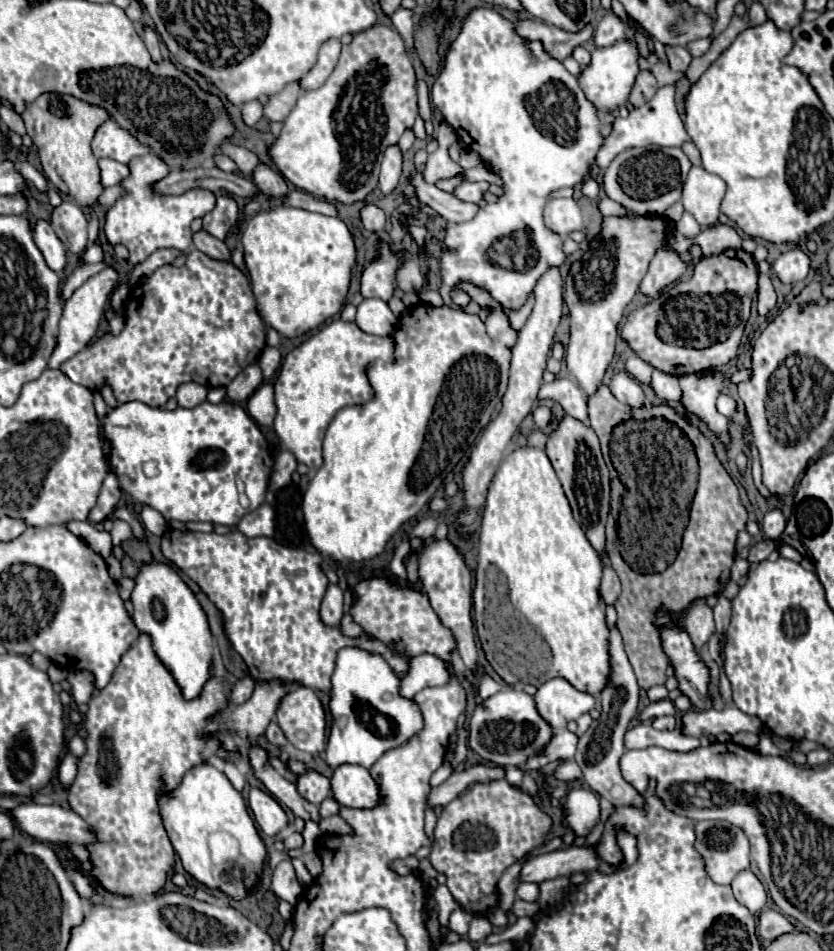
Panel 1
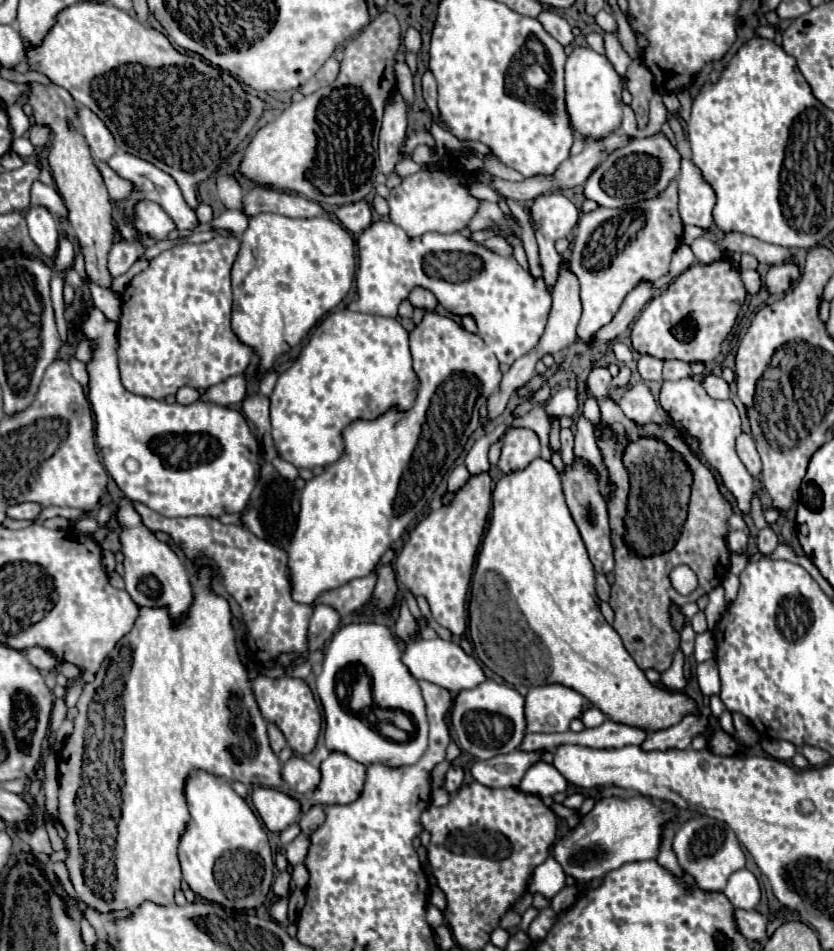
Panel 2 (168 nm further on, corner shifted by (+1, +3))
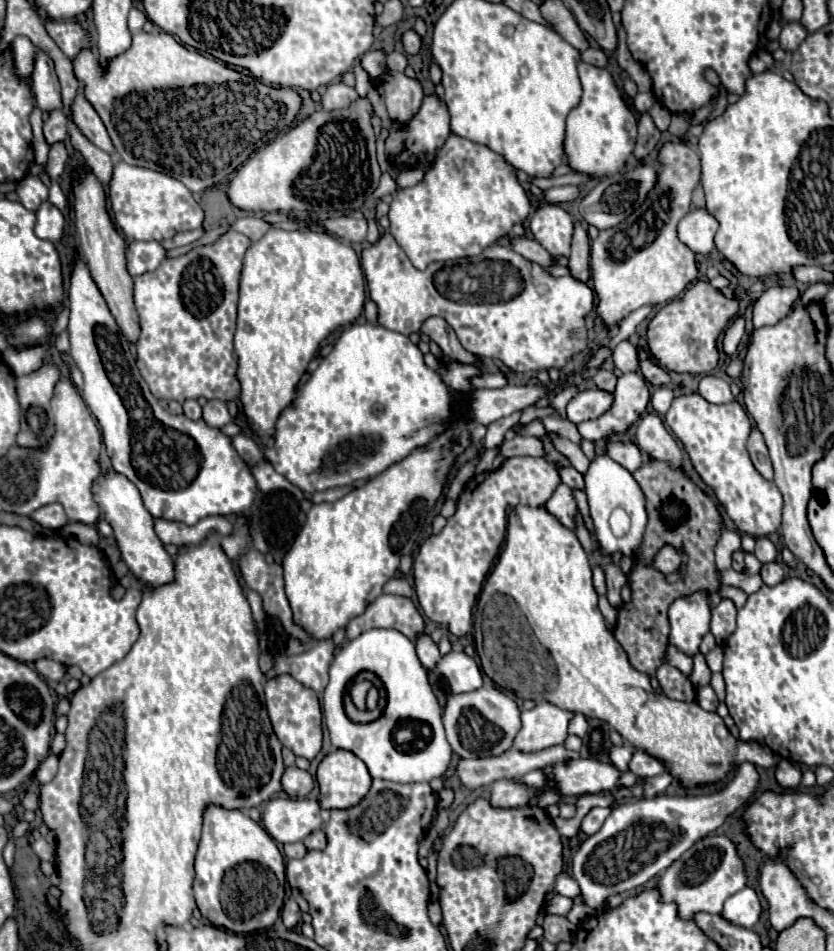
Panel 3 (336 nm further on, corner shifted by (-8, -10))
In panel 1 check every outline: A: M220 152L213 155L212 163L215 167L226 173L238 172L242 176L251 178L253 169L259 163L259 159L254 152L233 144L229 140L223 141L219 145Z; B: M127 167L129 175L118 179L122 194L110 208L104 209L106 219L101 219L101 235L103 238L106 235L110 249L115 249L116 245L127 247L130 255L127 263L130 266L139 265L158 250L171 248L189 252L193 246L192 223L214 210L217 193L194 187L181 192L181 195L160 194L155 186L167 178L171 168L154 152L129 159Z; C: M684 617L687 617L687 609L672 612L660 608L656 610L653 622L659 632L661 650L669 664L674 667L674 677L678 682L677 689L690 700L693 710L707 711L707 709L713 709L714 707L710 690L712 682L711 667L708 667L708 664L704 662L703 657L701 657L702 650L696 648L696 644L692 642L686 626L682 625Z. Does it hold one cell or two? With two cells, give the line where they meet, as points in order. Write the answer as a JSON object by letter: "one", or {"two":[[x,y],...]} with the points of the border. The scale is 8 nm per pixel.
{"A":{"two":[[220,152],[225,154],[235,164],[238,171]]},"B":"one","C":"one"}

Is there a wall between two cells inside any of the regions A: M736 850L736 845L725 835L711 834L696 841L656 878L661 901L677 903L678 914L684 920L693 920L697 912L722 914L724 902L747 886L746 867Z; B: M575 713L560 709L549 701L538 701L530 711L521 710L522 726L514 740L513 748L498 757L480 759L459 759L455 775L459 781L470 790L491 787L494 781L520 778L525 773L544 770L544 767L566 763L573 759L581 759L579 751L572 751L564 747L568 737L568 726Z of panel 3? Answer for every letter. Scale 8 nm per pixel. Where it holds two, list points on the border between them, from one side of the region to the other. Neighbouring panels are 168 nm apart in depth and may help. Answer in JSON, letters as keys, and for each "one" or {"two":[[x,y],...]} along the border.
{"A":"one","B":{"two":[[562,744],[553,744],[534,752],[525,752],[515,747],[513,748]]}}

